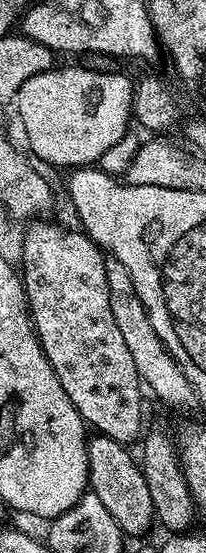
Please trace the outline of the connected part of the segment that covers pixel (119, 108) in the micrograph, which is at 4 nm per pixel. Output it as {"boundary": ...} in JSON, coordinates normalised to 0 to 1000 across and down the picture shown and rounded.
{"boundary":[[[296,119],[194,130],[155,137],[155,145],[117,145],[87,163],[78,193],[126,257],[146,262],[141,277],[267,304],[456,300],[490,295],[476,291],[607,246],[612,226],[641,221],[660,156],[592,134],[490,134],[417,119]]]}

